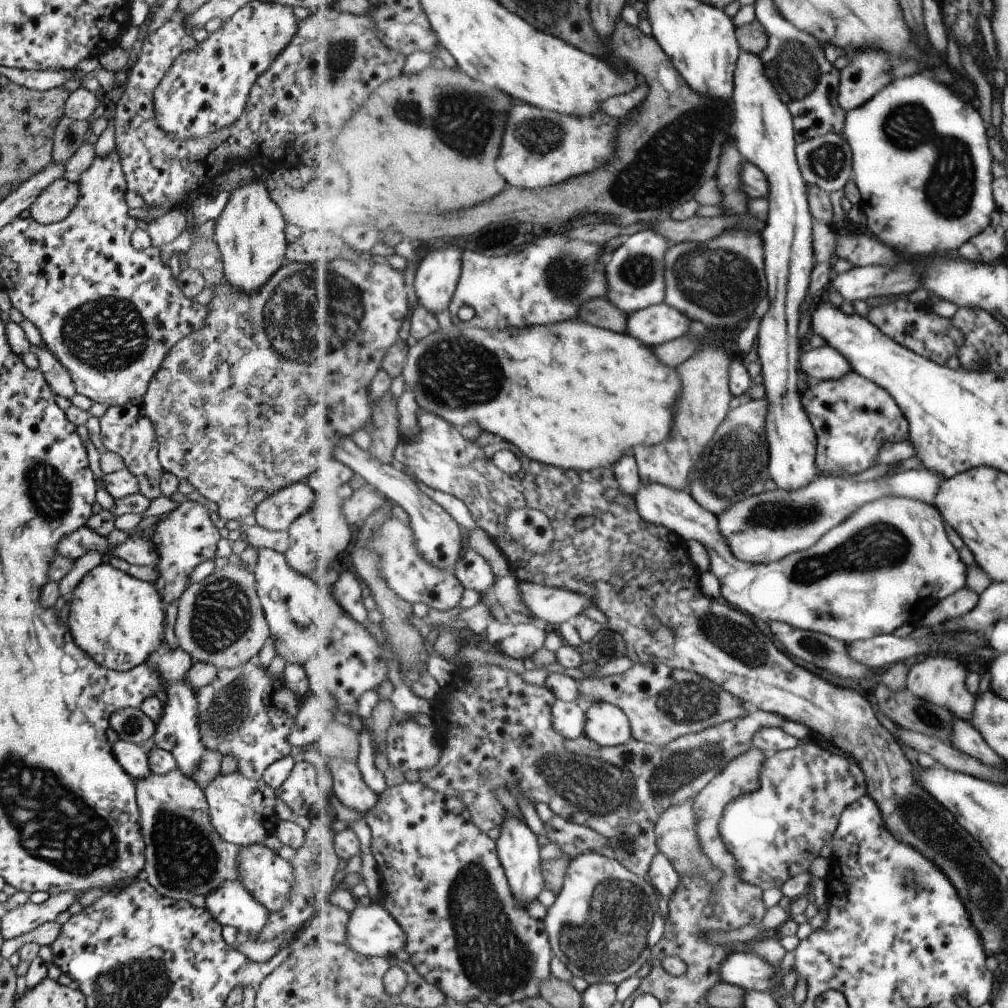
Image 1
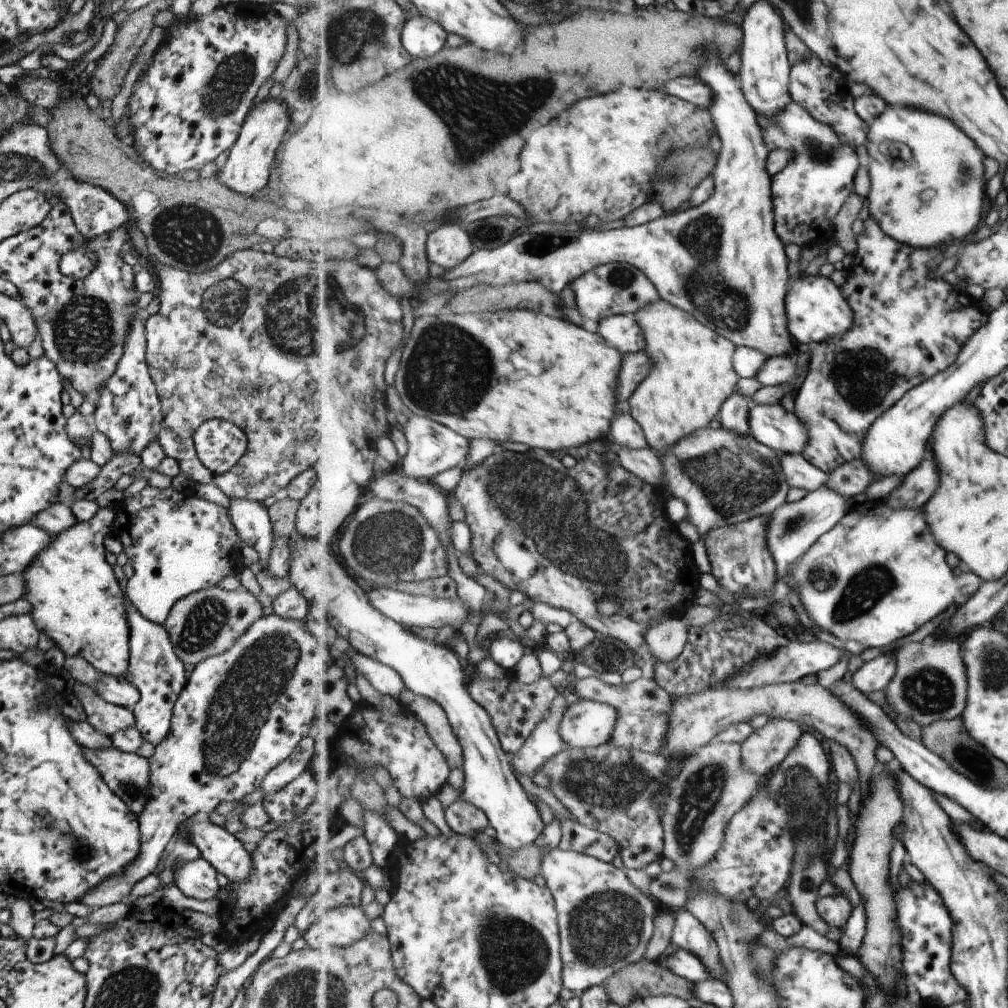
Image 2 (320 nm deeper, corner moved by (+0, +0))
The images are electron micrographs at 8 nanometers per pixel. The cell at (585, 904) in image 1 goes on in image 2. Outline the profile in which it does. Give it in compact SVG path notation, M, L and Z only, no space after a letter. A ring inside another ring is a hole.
M557 848L543 858L542 875L548 890L555 898L560 924L561 958L564 960L564 988L578 994L585 993L615 972L643 960L649 940L653 938L655 918L661 909L649 893L643 893L627 876L625 868L617 868L599 858Z

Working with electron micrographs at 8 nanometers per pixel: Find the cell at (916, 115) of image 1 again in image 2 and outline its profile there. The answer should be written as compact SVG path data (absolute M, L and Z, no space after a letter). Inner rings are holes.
M889 106L887 112L884 112L870 124L867 151L873 156L871 164L867 166L869 174L871 174L871 182L873 182L873 188L871 188L871 194L869 194L869 210L871 210L871 216L877 220L879 226L885 231L885 234L888 234L897 242L901 242L901 244L906 244L916 249L930 249L951 243L962 244L973 235L975 230L979 229L979 226L981 226L981 206L983 206L983 166L981 166L983 164L983 156L981 156L981 150L975 146L975 142L961 128L957 128L951 120L947 120L943 116L929 114L929 112L921 112L921 110ZM887 144L891 144L895 148L899 146L899 150L895 152L897 156L893 156L893 152L891 154L885 152Z

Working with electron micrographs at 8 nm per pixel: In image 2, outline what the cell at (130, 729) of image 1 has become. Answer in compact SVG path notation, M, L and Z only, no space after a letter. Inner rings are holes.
M74 685L74 693L85 713L85 723L89 723L95 732L110 737L122 728L134 724L133 713L119 705L105 702L88 686Z

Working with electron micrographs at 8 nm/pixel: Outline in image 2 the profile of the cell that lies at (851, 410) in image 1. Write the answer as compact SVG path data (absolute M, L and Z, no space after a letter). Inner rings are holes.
M871 218L863 223L863 233L857 236L858 249L848 269L849 277L841 287L854 312L853 324L845 334L808 346L811 364L793 399L793 413L807 427L810 439L801 456L827 474L841 464L861 459L865 437L873 423L911 389L955 365L967 341L988 322L969 294L953 288L945 278L935 278L935 269L945 260L943 252L949 244L916 249L885 234Z

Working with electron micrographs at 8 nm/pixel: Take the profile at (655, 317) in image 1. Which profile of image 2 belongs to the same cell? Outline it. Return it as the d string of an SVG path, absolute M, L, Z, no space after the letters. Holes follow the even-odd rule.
M633 314L614 315L598 324L598 334L623 355L646 351L648 339Z

